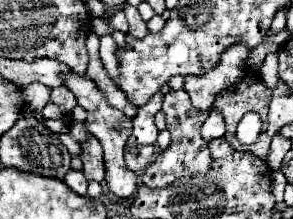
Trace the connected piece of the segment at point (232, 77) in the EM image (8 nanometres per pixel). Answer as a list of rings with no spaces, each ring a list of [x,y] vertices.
[[[235,43],[233,47],[229,47],[229,51],[225,51],[225,55],[221,55],[221,63],[217,63],[213,71],[207,71],[205,75],[187,75],[185,77],[185,91],[189,93],[195,109],[205,113],[211,107],[213,97],[217,93],[237,83],[239,75],[245,69],[249,51],[251,49],[247,49],[243,43]]]

